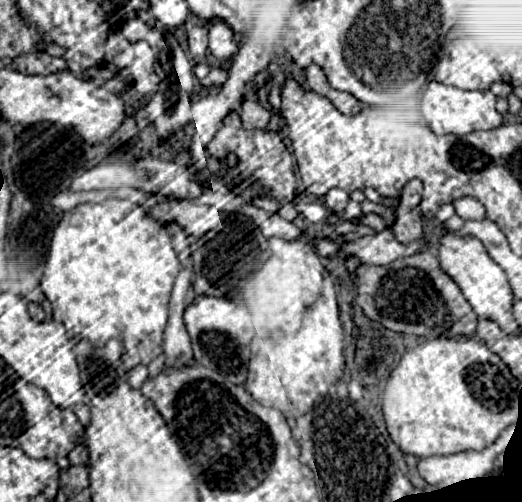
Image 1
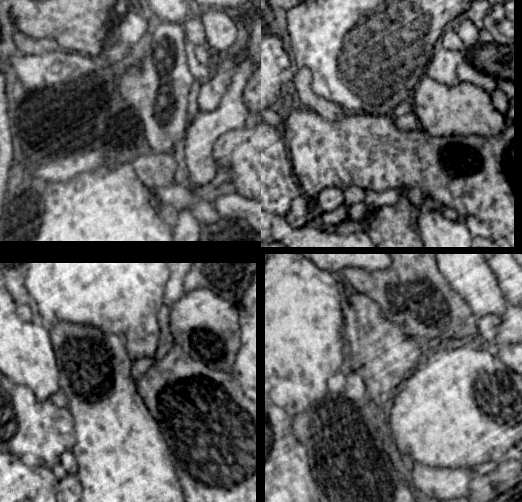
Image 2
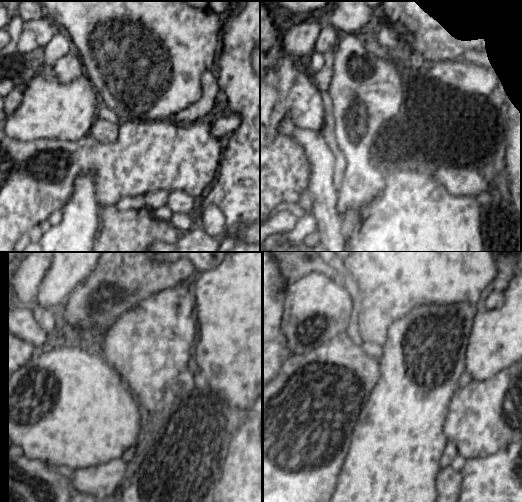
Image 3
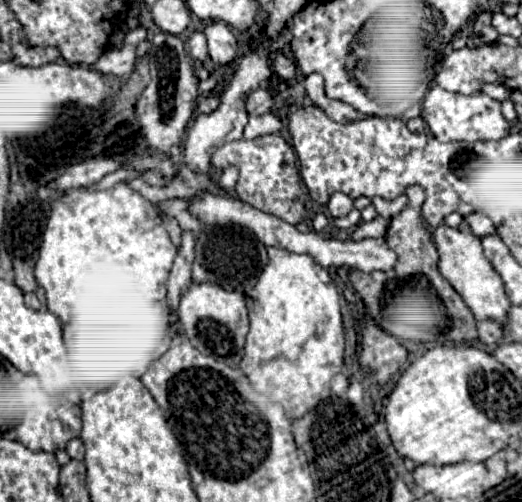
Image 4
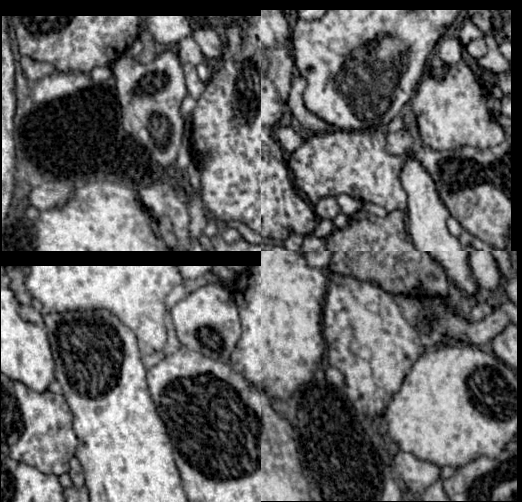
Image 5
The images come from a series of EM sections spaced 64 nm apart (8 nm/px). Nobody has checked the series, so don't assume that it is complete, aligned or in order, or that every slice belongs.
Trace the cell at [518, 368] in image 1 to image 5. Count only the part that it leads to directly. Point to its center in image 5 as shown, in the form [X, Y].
[512, 345]

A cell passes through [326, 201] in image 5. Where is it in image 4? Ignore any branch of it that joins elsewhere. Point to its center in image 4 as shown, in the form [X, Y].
[340, 204]

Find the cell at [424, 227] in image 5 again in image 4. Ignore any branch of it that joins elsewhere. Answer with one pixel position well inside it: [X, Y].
[461, 261]

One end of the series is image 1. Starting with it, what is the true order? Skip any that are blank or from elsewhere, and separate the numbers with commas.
1, 4, 2, 3, 5

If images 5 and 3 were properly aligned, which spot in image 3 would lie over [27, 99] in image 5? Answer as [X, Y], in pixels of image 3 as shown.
[492, 86]

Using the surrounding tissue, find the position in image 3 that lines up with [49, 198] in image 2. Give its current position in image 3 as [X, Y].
[469, 210]

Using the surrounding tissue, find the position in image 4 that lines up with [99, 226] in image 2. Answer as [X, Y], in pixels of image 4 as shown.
[99, 236]

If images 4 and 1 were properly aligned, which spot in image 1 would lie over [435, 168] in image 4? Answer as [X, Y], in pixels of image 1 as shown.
[432, 159]

